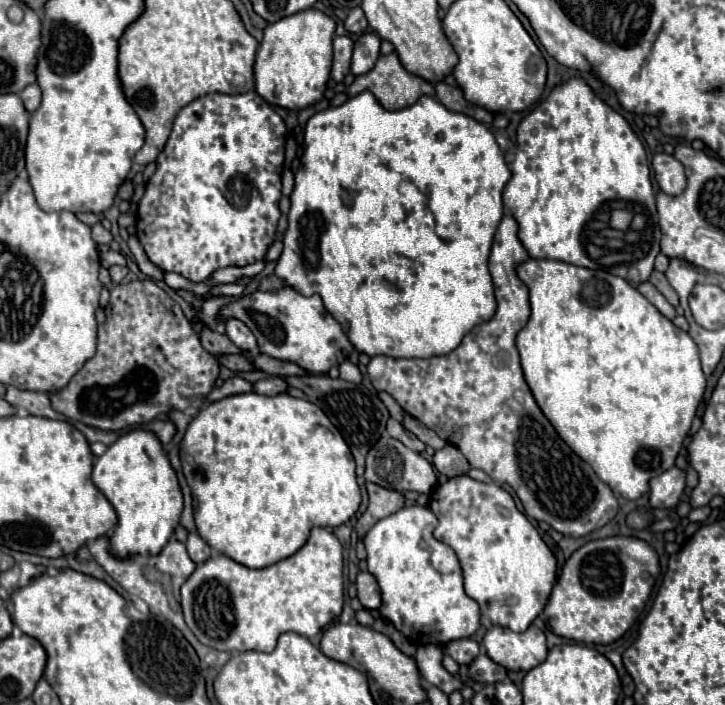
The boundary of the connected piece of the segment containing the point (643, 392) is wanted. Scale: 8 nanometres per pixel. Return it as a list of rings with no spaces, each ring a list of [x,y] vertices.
[[[529,258],[529,260],[525,260],[525,262],[521,262],[517,266],[517,276],[529,288],[531,316],[529,316],[527,324],[517,332],[515,346],[517,346],[519,356],[521,356],[523,376],[527,380],[527,386],[533,392],[533,398],[535,398],[537,406],[547,416],[547,420],[553,424],[557,434],[567,442],[567,446],[581,460],[585,460],[597,472],[597,476],[615,494],[619,494],[619,496],[623,496],[627,500],[639,498],[641,494],[645,494],[649,490],[649,486],[647,486],[649,478],[659,476],[661,472],[669,470],[675,464],[675,458],[677,458],[677,454],[679,454],[679,450],[683,446],[683,440],[685,440],[685,436],[687,436],[687,432],[691,428],[691,422],[695,418],[697,406],[699,406],[699,402],[703,398],[705,376],[703,376],[703,370],[701,370],[697,344],[693,342],[693,338],[685,330],[673,326],[671,320],[661,316],[661,312],[657,312],[657,308],[653,308],[653,304],[649,300],[645,300],[645,296],[641,296],[631,284],[627,284],[619,276],[613,276],[613,274],[609,274],[605,270],[589,270],[589,268],[573,266],[573,264],[567,264],[567,262],[559,262],[559,260],[535,260],[535,258]]]

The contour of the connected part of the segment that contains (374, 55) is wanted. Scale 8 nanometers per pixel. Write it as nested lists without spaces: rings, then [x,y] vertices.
[[[363,32],[359,36],[359,40],[355,42],[353,48],[353,62],[351,62],[351,72],[355,76],[369,72],[369,68],[373,68],[375,60],[379,58],[379,36],[375,32]]]

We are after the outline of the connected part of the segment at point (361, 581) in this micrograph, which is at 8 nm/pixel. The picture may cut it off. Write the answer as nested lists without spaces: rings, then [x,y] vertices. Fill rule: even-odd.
[[[359,572],[357,576],[357,594],[359,594],[359,600],[365,608],[371,608],[371,610],[377,610],[381,606],[381,592],[379,592],[379,584],[375,580],[375,576],[371,572]]]

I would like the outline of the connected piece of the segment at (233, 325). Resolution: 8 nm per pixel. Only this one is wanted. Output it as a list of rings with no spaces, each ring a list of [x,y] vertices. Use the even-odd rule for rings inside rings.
[[[237,318],[227,320],[227,336],[237,348],[257,354],[257,340],[255,340],[253,332],[241,320],[237,320]]]

